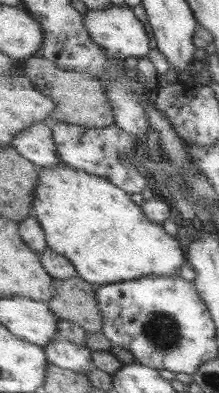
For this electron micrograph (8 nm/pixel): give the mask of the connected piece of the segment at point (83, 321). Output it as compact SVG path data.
M79 274L68 279L54 279L54 295L47 302L54 314L82 326L87 332L102 331L104 318L96 301L96 285Z

